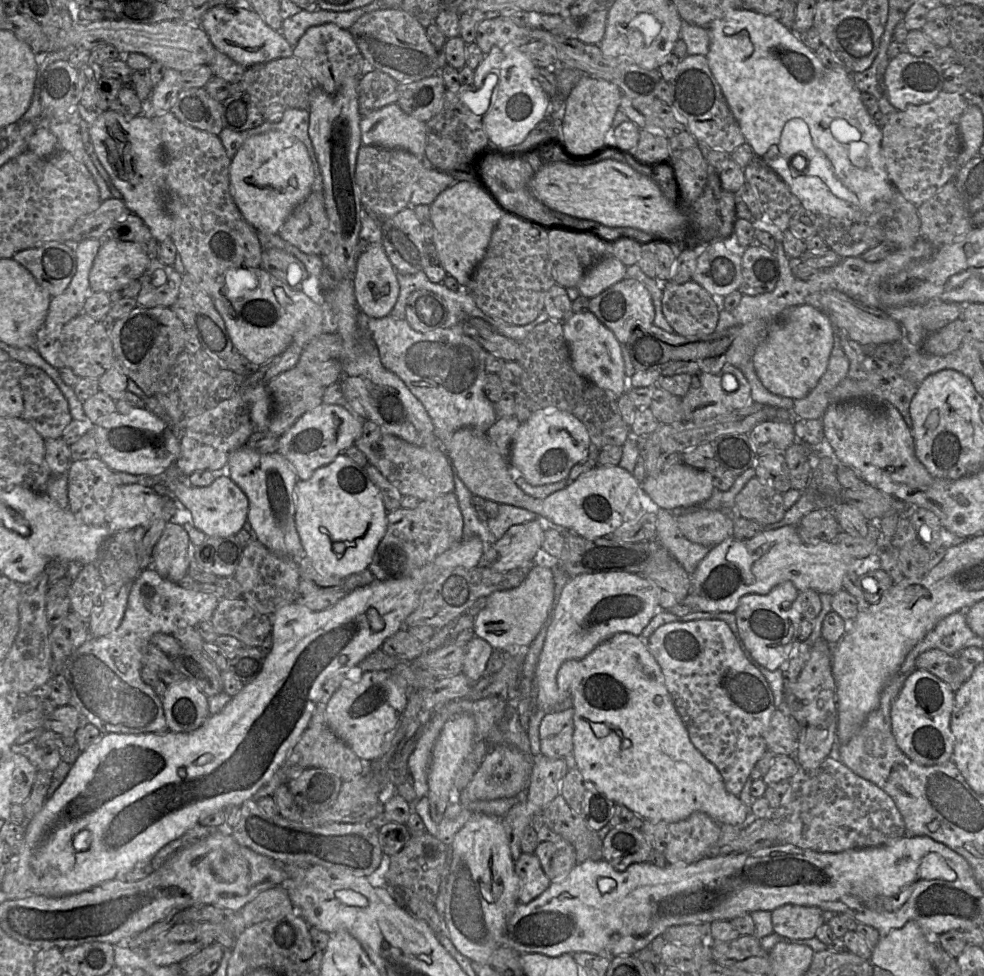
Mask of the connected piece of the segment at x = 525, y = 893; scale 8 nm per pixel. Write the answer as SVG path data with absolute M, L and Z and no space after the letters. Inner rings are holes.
M534 853L520 854L515 862L515 873L519 880L518 901L522 904L536 899L551 884Z

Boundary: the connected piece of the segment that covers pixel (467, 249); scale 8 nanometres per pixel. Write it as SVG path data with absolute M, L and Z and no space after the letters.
M457 180L441 192L430 209L434 244L440 261L447 275L467 287L475 269L486 255L491 236L503 212L485 189L466 180Z

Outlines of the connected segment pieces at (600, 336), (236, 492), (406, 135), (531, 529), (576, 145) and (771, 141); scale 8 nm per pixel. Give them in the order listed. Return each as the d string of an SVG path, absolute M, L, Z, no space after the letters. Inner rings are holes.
M590 311L572 313L563 322L563 332L569 347L574 370L602 388L610 397L618 399L628 390L628 379L625 375L621 344L614 333L603 325Z
M220 476L206 487L193 487L187 483L187 478L167 479L164 484L170 493L170 497L175 499L179 505L184 506L191 515L190 522L208 537L228 537L240 531L247 521L249 501L241 488L227 476Z
M397 103L362 117L360 132L363 145L403 149L425 158L426 123L406 114Z
M539 519L511 526L508 531L489 548L483 552L480 566L488 567L497 572L508 572L521 567L532 567L535 557L541 555L544 530Z
M583 75L565 100L562 121L562 140L575 157L591 155L605 144L606 133L611 129L619 110L622 93L618 86L604 79Z
M732 9L723 17L715 20L708 28L708 33L710 48L706 58L710 70L721 88L726 103L737 121L746 143L752 147L754 154L760 157L787 184L790 191L800 200L802 207L816 215L840 219L853 217L854 214L867 212L876 202L891 200L895 190L898 190L906 200L919 206L934 196L940 188L955 177L959 170L958 157L962 149L960 119L968 106L968 94L941 91L933 101L908 106L903 111L897 111L884 125L880 126L867 112L861 99L861 91L853 82L848 70L845 68L831 69L824 66L816 57L814 51L806 47L796 33L786 28L775 17L750 10ZM796 155L802 155L807 160L806 169L802 172L791 165L792 159Z

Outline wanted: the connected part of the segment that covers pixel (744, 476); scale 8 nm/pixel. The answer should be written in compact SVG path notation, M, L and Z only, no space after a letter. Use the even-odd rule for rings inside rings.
M754 467L749 468L736 477L734 484L731 486L729 490L719 491L714 487L711 496L707 500L688 507L678 507L671 510L670 512L672 512L673 516L675 517L693 513L701 509L726 511L726 514L732 515L736 495L741 491L745 484L754 476Z

